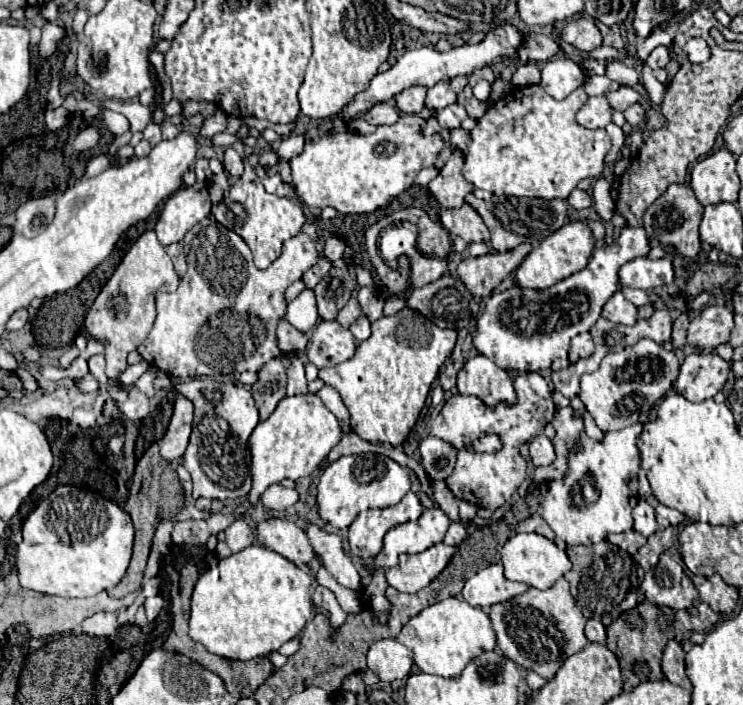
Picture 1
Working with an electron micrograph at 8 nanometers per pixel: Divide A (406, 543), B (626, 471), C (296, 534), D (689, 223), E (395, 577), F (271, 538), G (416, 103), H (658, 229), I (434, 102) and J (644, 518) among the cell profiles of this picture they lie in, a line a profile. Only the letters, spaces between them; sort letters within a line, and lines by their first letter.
A
B
C F
D H
E
G
I
J

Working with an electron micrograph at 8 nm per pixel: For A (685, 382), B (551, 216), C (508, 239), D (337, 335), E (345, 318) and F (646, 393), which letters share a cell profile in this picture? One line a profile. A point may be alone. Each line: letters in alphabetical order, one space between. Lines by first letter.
A
B C
D
E
F

